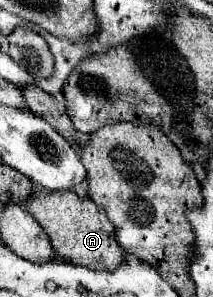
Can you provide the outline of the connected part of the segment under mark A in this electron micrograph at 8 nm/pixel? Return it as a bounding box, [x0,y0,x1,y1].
[25,189,125,271]

